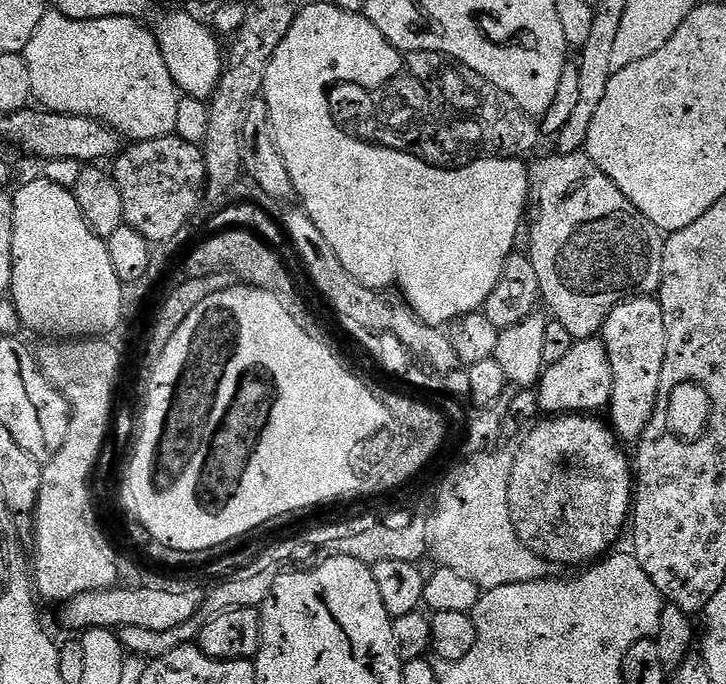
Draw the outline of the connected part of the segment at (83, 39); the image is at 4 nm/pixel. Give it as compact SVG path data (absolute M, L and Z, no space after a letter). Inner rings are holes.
M55 10L45 11L42 22L38 22L38 30L34 30L34 38L30 38L22 53L30 70L30 86L35 103L40 103L37 105L41 109L61 112L63 116L101 120L107 128L113 128L121 137L132 142L173 135L182 93L174 78L170 78L170 70L166 70L166 58L162 58L155 35L132 19L131 15L127 15L75 20Z

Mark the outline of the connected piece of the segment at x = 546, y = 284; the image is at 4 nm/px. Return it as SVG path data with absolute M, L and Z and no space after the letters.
M587 151L551 155L545 160L534 161L528 168L528 183L531 195L534 197L534 208L536 204L536 221L532 224L532 241L529 242L528 248L526 247L526 252L534 262L534 274L538 274L540 294L543 303L545 305L548 303L547 311L550 313L551 319L562 322L562 326L566 326L566 330L570 330L573 341L591 340L603 329L606 318L621 302L634 296L650 296L659 293L665 237L660 229L654 226L654 222L650 222L650 218L646 218L646 214L639 212L634 206L634 202L630 202L630 198L626 198L626 194L622 194L622 190L618 190L618 186L614 186L614 182L610 182L610 178L606 178L606 174L602 174L602 170L598 170L598 166L589 158Z

